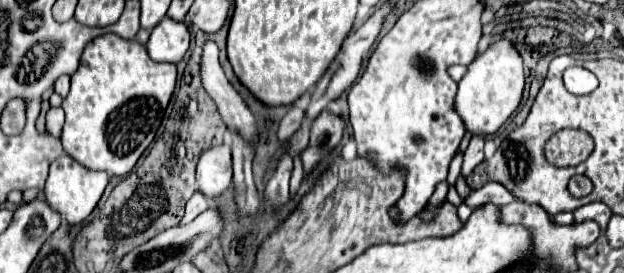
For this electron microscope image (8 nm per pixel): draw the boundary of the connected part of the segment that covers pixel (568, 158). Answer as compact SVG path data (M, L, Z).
M559 130L545 144L545 156L553 166L581 164L593 152L593 138L583 130Z

